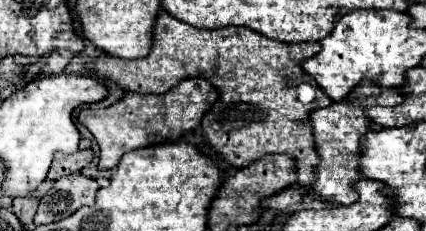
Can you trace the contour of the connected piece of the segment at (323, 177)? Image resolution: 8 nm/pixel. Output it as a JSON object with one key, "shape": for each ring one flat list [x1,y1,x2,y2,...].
{"shape":[[362,81,348,93,346,99,312,111,308,125,312,127,314,145,316,145,320,163,314,169,314,183,310,183,308,187,308,193,306,193,308,197,322,199,328,203,338,203,338,205,348,205,356,201,352,183,356,183,356,179,362,179,358,171,358,139,360,135,364,135,364,131,370,129,370,119,366,119,362,111,364,107,372,107,372,105,398,105,398,103,402,103,402,91,382,89,382,87,376,87,374,83]]}

